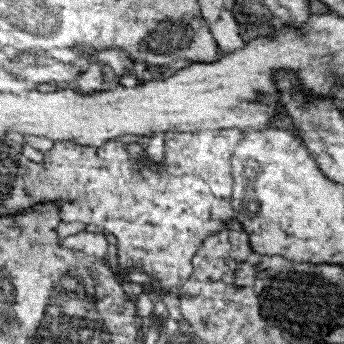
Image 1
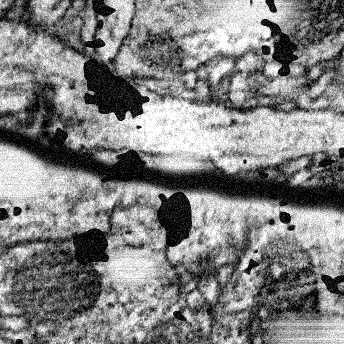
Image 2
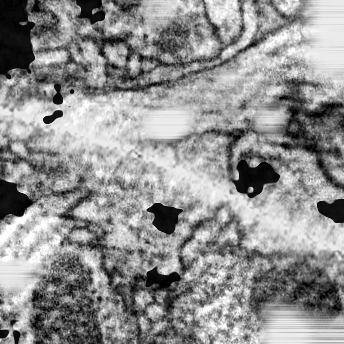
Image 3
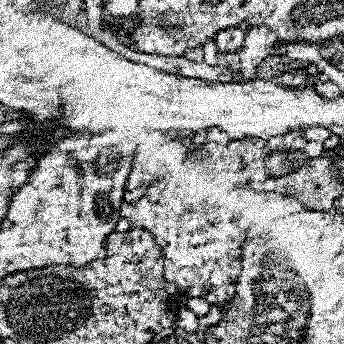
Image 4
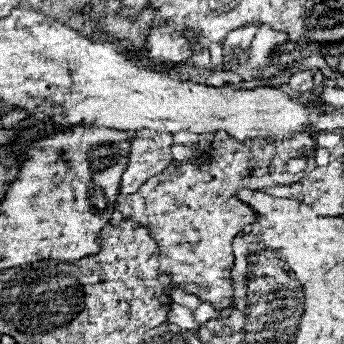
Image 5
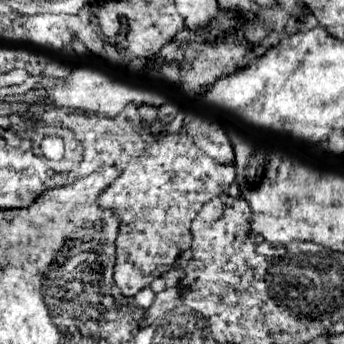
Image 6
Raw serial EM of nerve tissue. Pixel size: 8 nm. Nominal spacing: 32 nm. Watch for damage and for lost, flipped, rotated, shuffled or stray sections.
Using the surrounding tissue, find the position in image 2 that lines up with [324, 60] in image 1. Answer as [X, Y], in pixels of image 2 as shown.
[6, 70]

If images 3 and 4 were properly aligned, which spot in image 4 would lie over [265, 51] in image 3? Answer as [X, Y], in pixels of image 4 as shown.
[76, 46]

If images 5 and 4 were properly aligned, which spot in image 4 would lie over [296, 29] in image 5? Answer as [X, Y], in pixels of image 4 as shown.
[289, 24]

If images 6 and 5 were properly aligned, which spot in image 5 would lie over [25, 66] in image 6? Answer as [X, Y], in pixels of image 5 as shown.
[325, 86]

